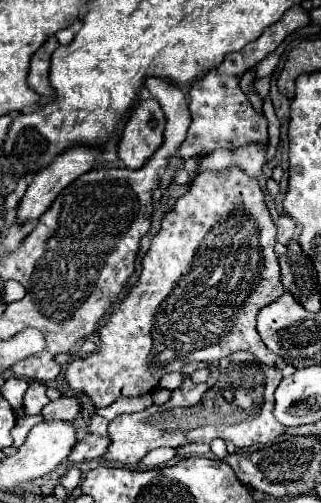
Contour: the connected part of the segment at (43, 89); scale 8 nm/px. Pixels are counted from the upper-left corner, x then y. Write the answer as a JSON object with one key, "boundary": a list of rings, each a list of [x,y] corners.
{"boundary":[[[50,37],[34,55],[30,61],[30,73],[28,73],[28,87],[34,89],[42,97],[54,97],[54,91],[48,83],[48,69],[50,69],[50,55],[58,47],[58,39]]]}

